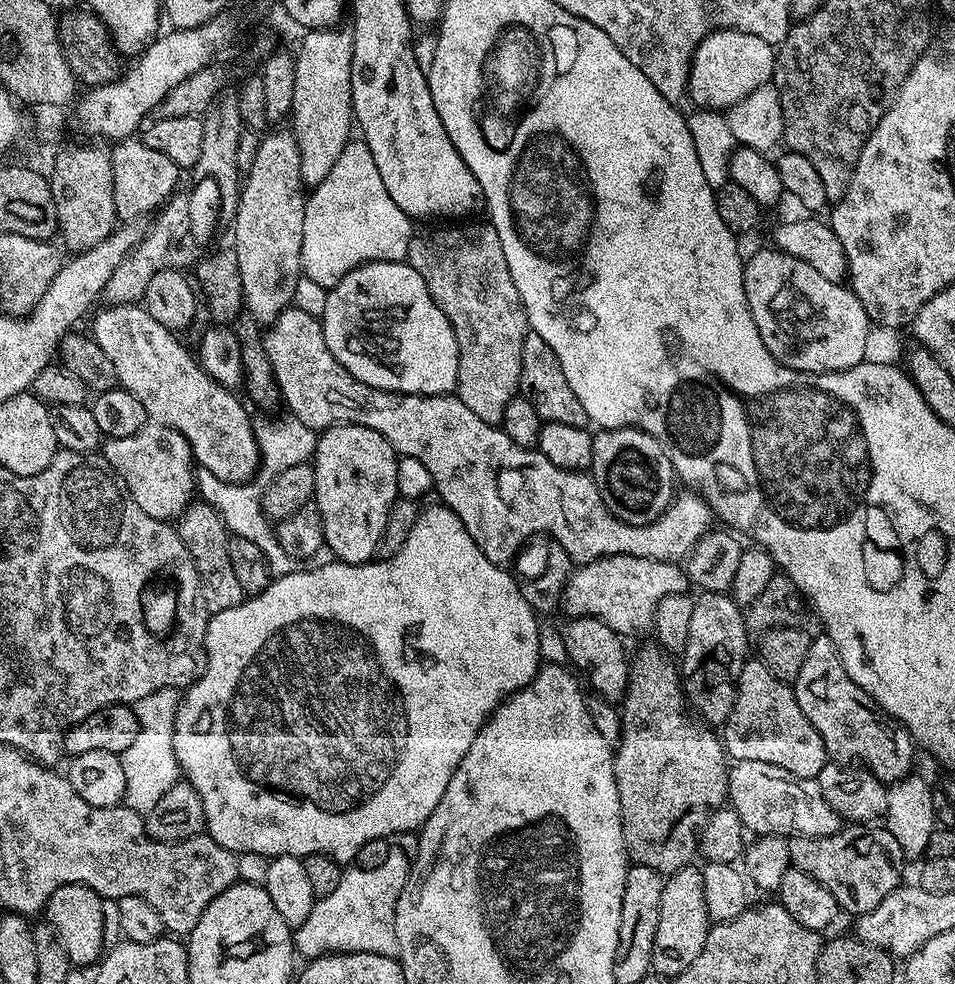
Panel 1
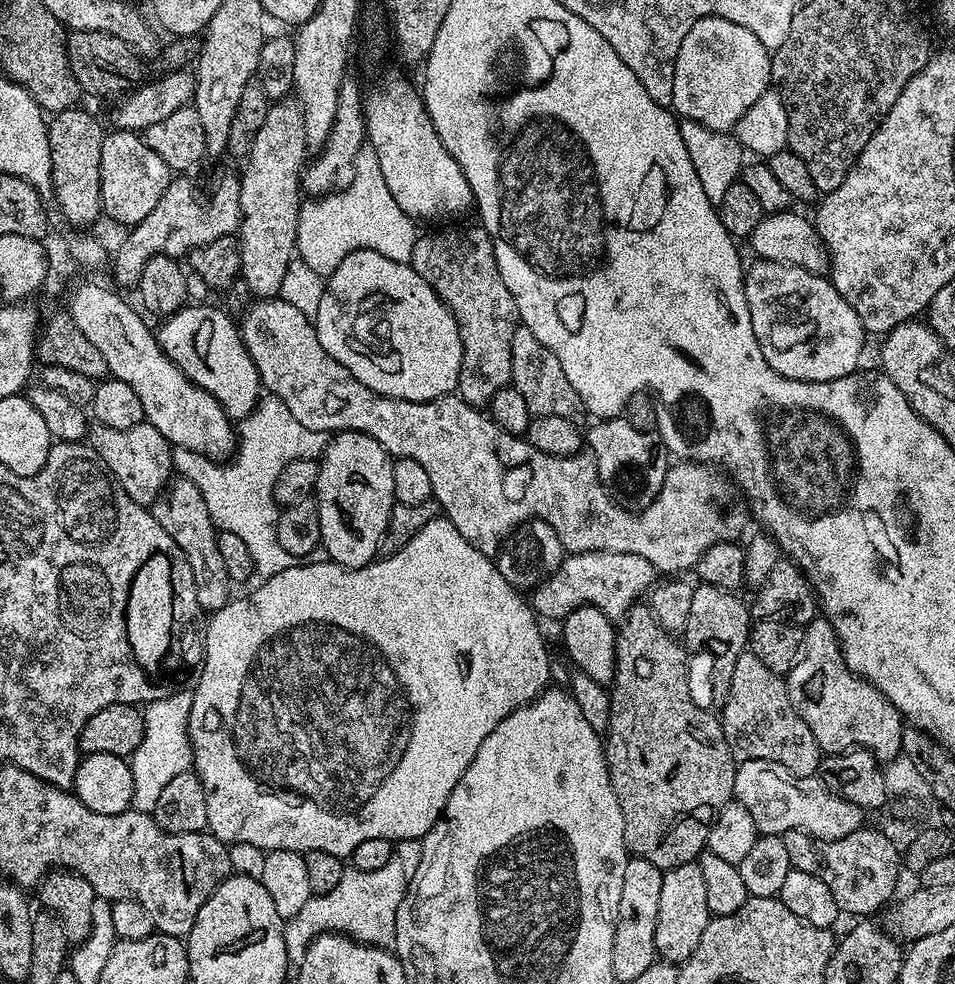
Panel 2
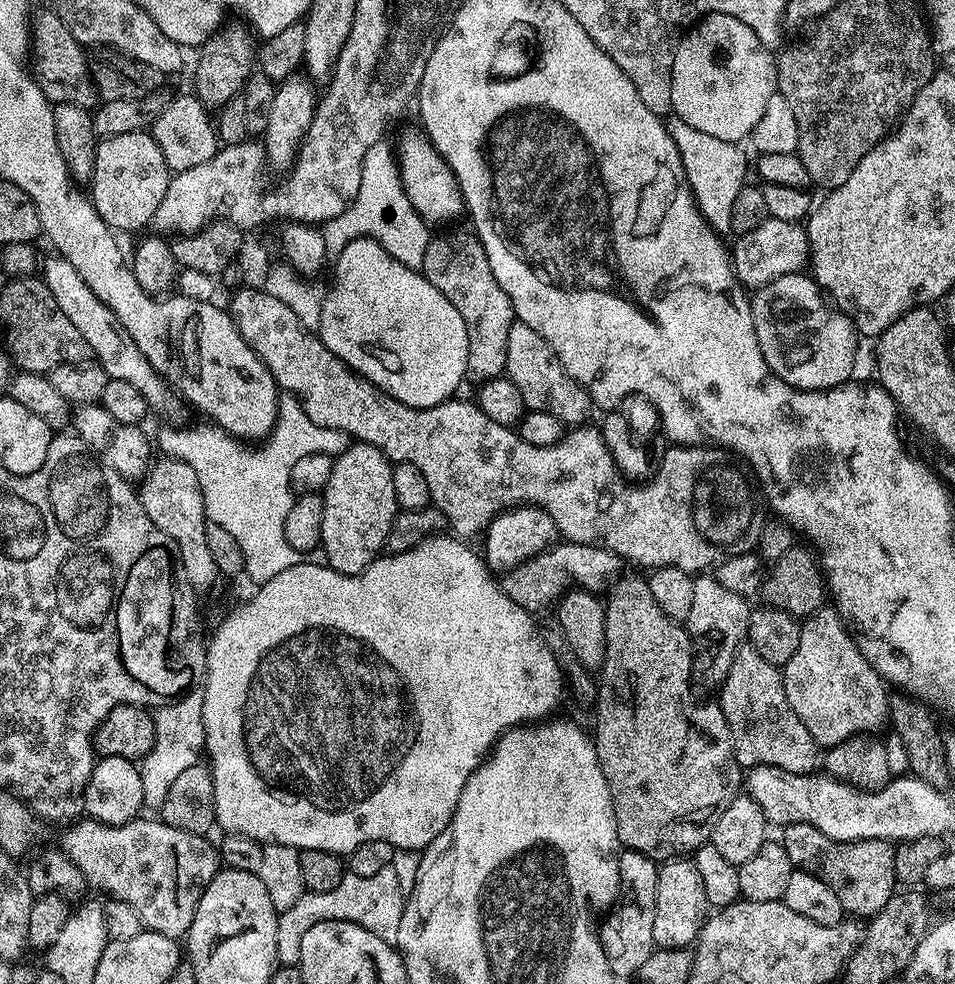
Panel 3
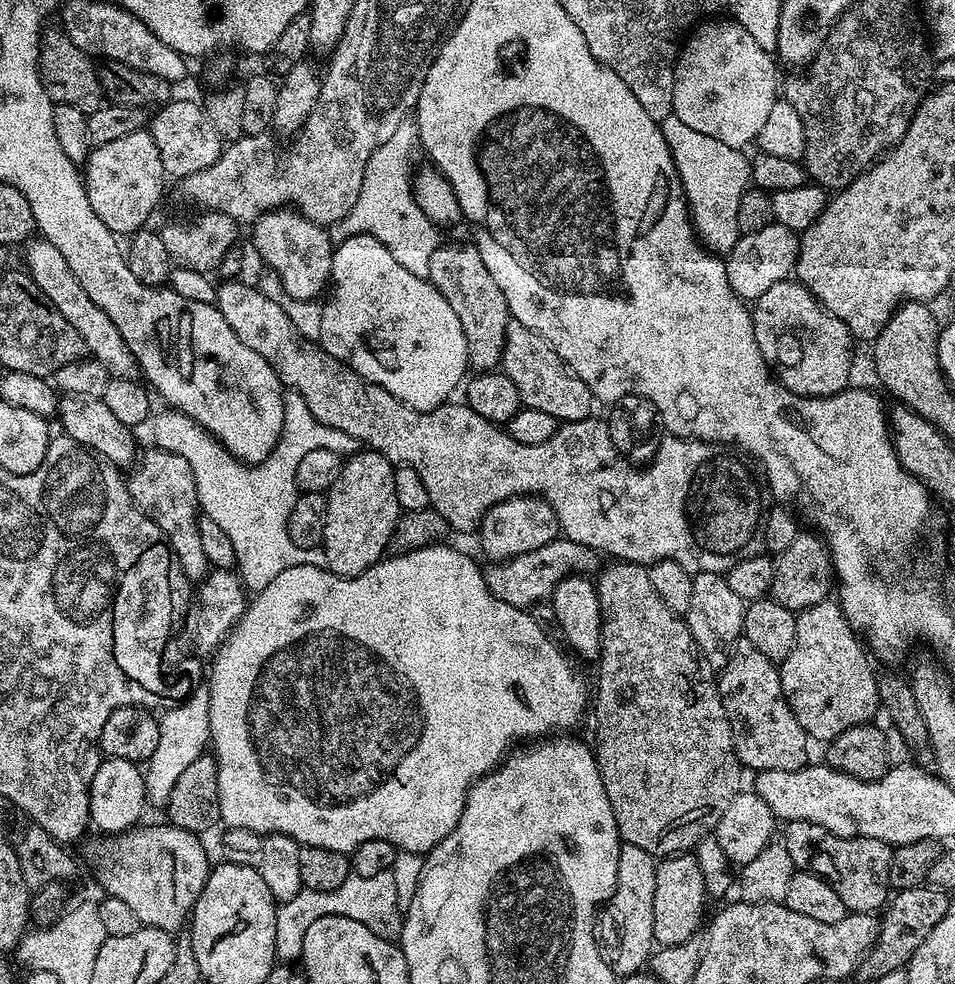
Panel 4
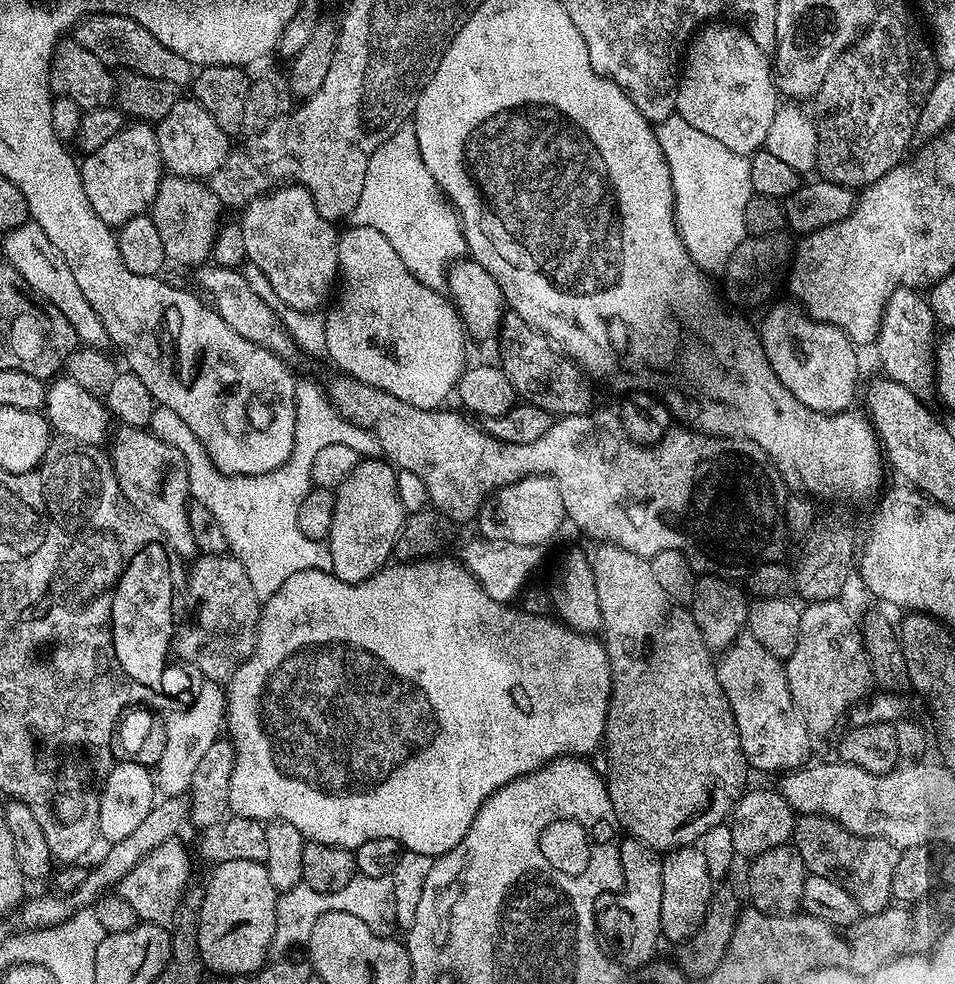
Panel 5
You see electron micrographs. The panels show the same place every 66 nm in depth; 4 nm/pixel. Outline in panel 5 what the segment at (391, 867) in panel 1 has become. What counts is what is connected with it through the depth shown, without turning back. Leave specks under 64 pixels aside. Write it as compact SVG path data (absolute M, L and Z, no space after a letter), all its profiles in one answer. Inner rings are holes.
M353 875L348 887L338 890L334 894L318 894L305 884L292 888L290 892L277 897L275 904L274 941L271 943L273 959L280 959L293 946L301 947L311 927L322 914L346 914L359 918L362 926L374 934L374 938L395 941L398 936L398 921L394 914L394 882L391 876L382 878L362 878ZM397 927L397 928L396 928Z

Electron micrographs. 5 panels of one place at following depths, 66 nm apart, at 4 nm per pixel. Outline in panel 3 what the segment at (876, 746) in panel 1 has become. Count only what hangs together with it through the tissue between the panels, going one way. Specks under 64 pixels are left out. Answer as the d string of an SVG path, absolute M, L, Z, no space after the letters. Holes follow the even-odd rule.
M822 606L803 617L798 650L782 666L782 675L794 714L798 714L802 726L810 730L821 749L841 744L850 734L879 733L879 728L889 723L890 692L886 682L866 662L835 607Z

